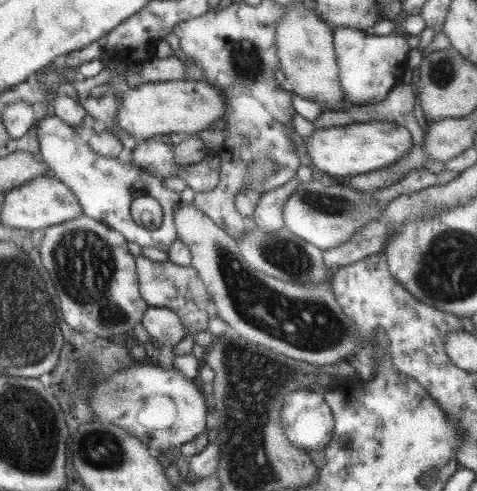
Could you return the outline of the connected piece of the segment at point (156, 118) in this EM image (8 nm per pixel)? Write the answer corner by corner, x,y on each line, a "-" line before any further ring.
172,80
172,81
156,81
151,83
143,83
123,93
122,103
119,102
119,113
117,116
117,127
121,131
133,134
138,140
144,140
152,137
167,138
173,132
194,135
200,130
210,129
210,126
223,118
224,111
227,107
227,98
225,94
213,84
206,80

